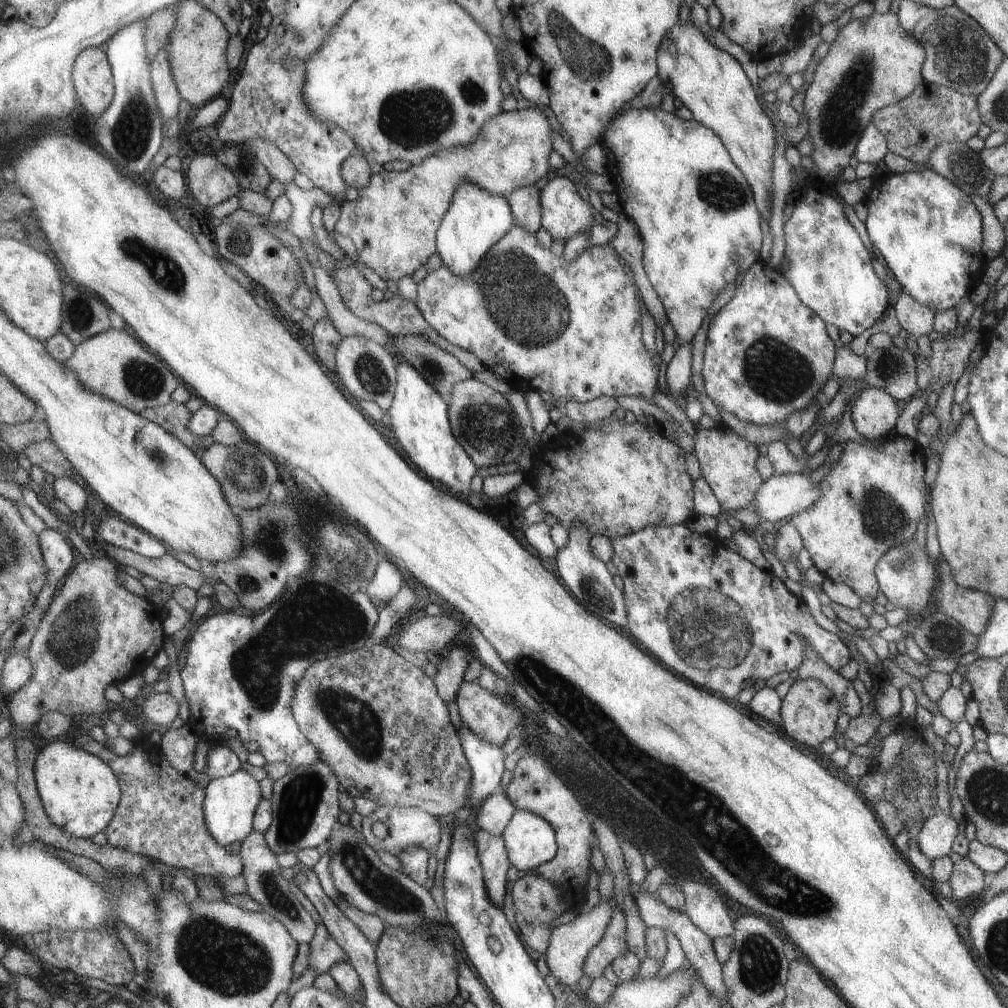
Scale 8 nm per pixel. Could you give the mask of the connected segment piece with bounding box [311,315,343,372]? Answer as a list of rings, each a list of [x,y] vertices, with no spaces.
[[[326,315],[316,322],[311,336],[314,350],[322,364],[326,364],[327,370],[336,372],[335,354],[343,336],[334,328],[330,316]]]

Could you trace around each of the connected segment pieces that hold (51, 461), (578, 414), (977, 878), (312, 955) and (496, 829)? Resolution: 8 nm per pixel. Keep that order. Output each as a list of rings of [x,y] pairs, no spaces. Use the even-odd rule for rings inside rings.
[[[54,440],[32,442],[26,446],[23,454],[33,463],[41,466],[44,471],[50,472],[56,478],[72,478],[78,470],[70,462],[70,458],[62,452],[62,448]]]
[[[604,395],[590,402],[569,401],[565,406],[565,414],[577,425],[593,424],[600,422],[602,418],[605,420],[611,418],[612,413],[619,406],[616,398]]]
[[[962,857],[954,866],[953,875],[950,876],[952,896],[964,900],[968,896],[981,894],[987,886],[989,875],[980,870],[970,858]]]
[[[322,922],[316,927],[316,932],[313,939],[309,942],[309,946],[308,964],[310,968],[314,968],[316,976],[328,972],[336,962],[348,961],[348,954],[328,934],[328,930],[326,930],[326,926]]]
[[[505,788],[489,796],[481,811],[478,812],[478,829],[488,831],[491,834],[500,835],[504,832],[508,821],[516,808],[511,800],[506,796]]]

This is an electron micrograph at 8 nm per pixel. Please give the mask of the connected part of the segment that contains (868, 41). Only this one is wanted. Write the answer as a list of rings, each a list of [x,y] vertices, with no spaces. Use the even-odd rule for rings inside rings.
[[[874,11],[870,16],[851,19],[839,30],[827,55],[817,65],[813,80],[804,96],[804,114],[808,117],[809,135],[815,146],[810,154],[814,160],[812,179],[833,183],[833,180],[844,172],[852,155],[856,154],[857,144],[865,128],[872,122],[873,115],[888,105],[904,100],[924,82],[925,55],[925,47],[921,41],[908,32],[902,26],[898,15],[891,11],[884,14]]]

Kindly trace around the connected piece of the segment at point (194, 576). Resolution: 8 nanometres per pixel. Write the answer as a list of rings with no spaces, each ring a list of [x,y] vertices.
[[[109,543],[105,548],[105,552],[112,560],[116,560],[119,565],[132,566],[144,575],[147,574],[159,582],[166,582],[172,587],[184,584],[184,586],[197,591],[204,584],[208,584],[213,580],[212,577],[204,575],[202,571],[190,569],[171,554],[153,559]]]

